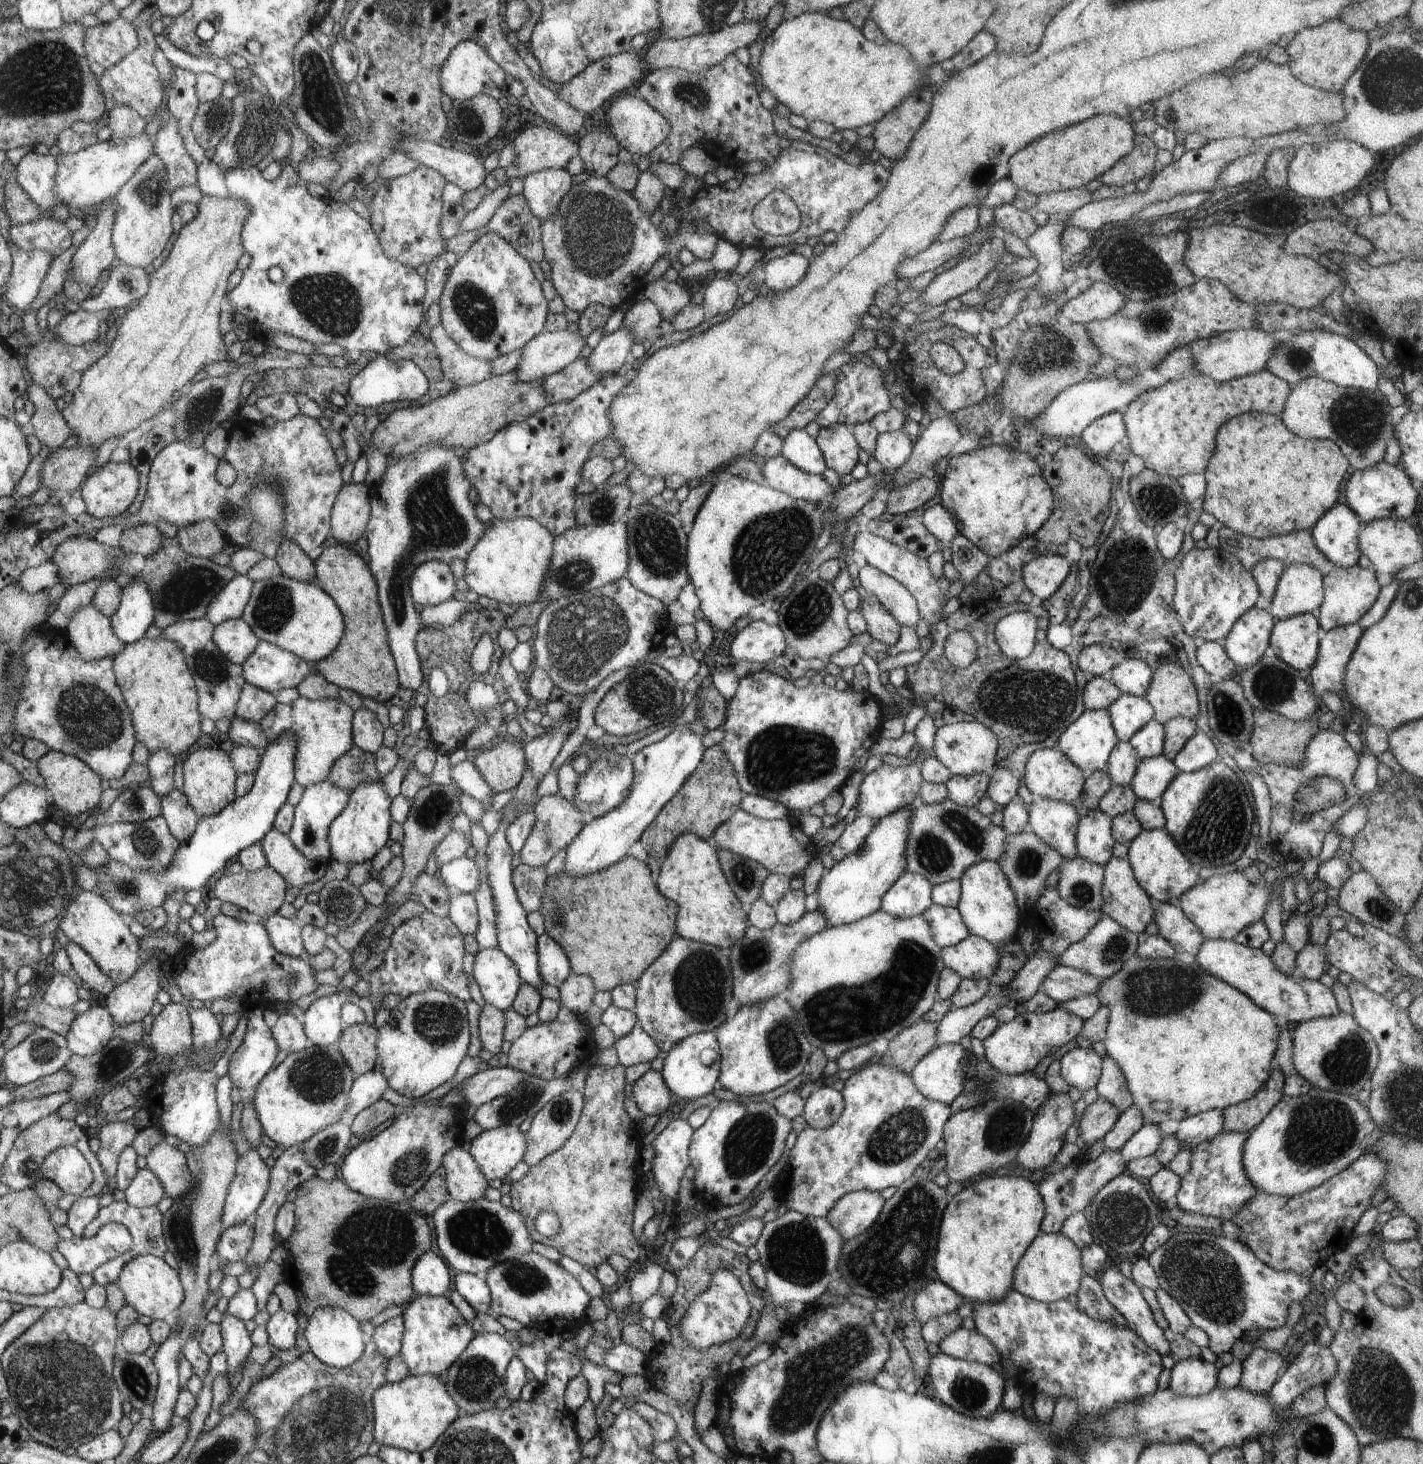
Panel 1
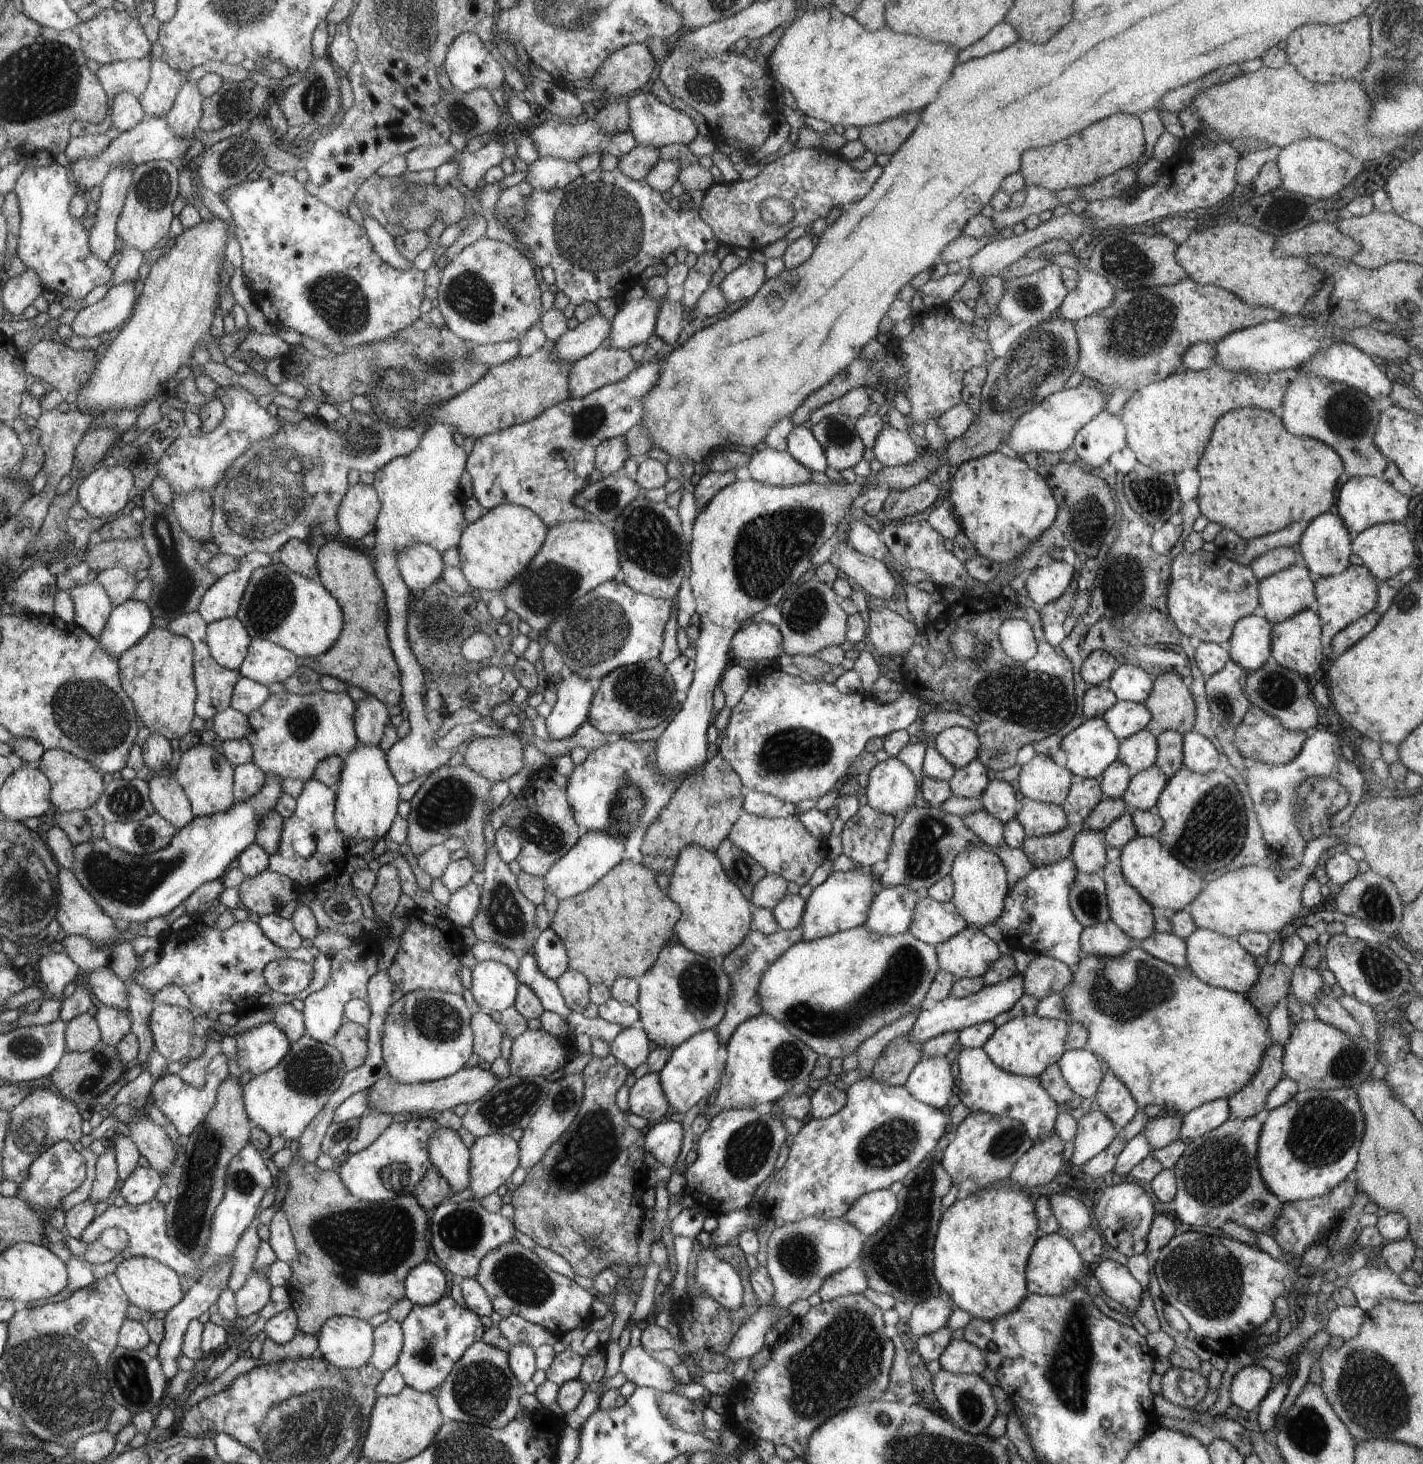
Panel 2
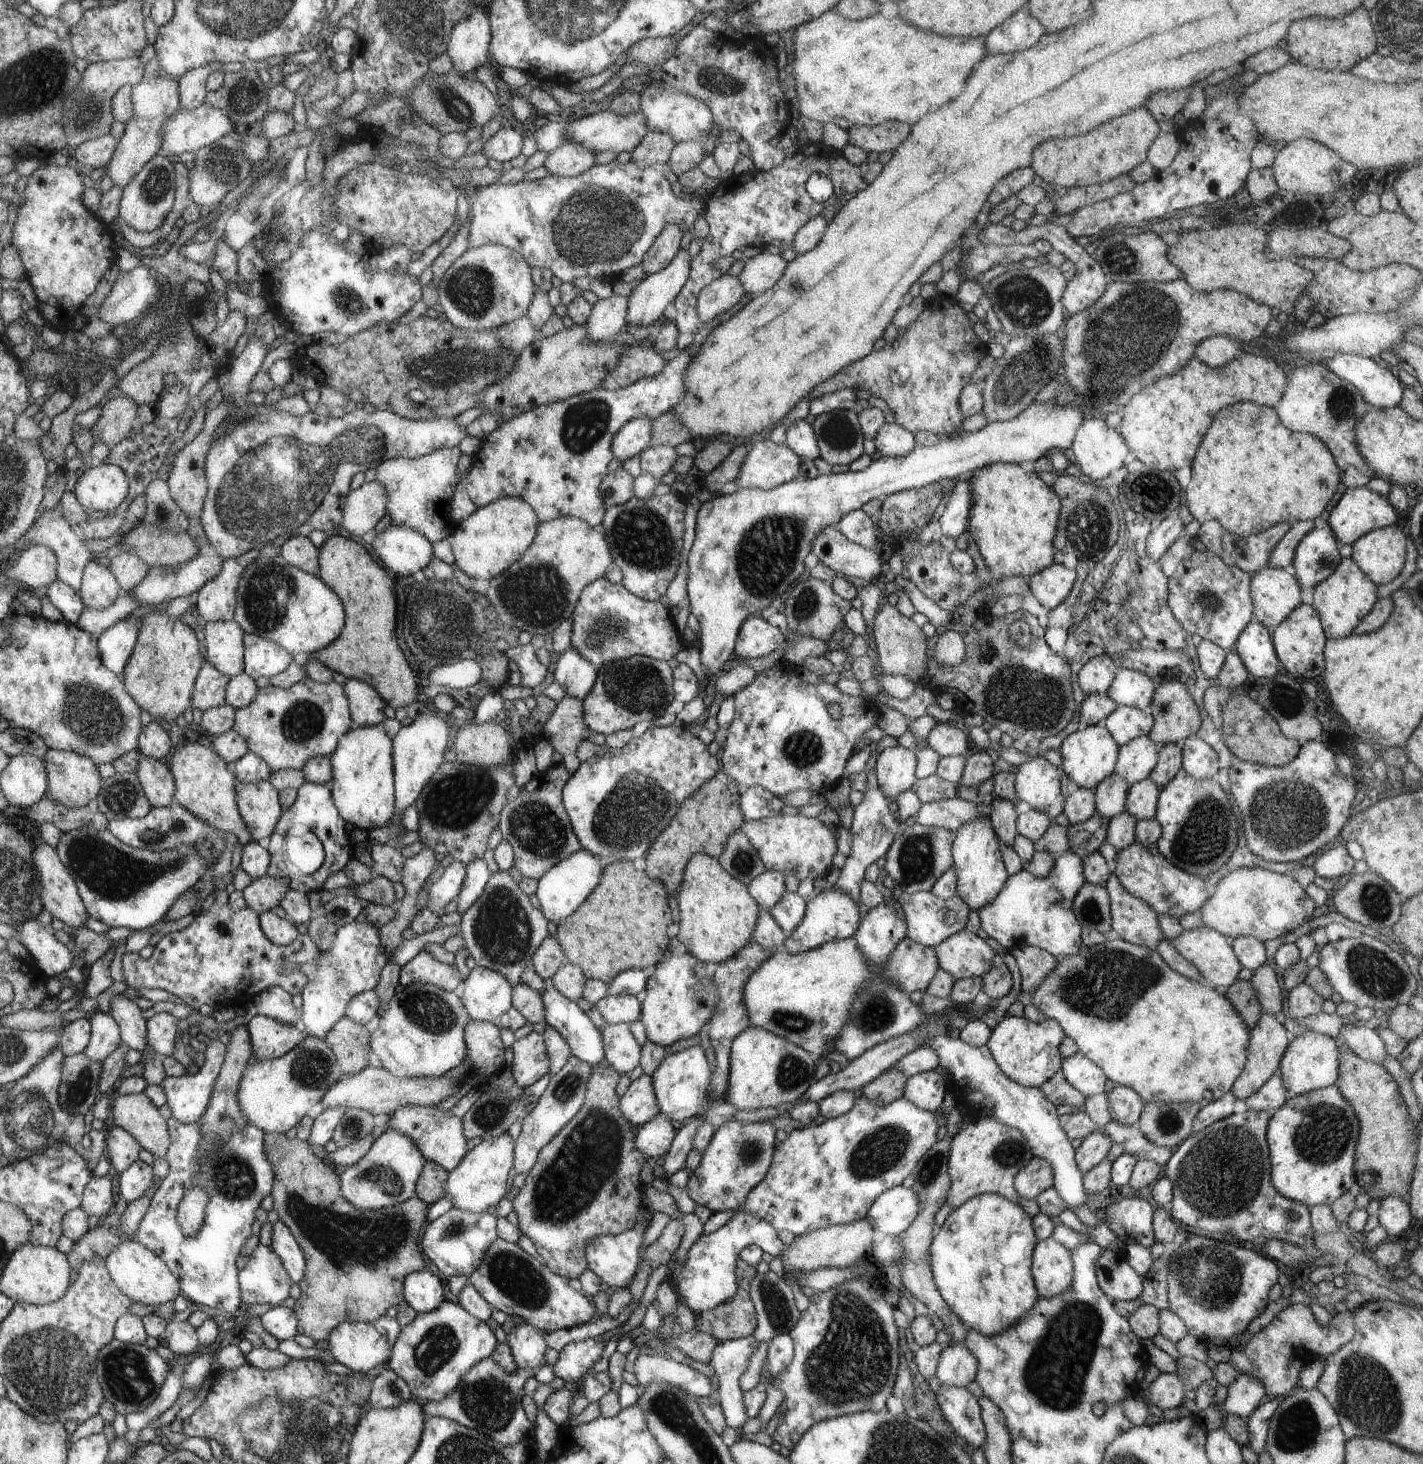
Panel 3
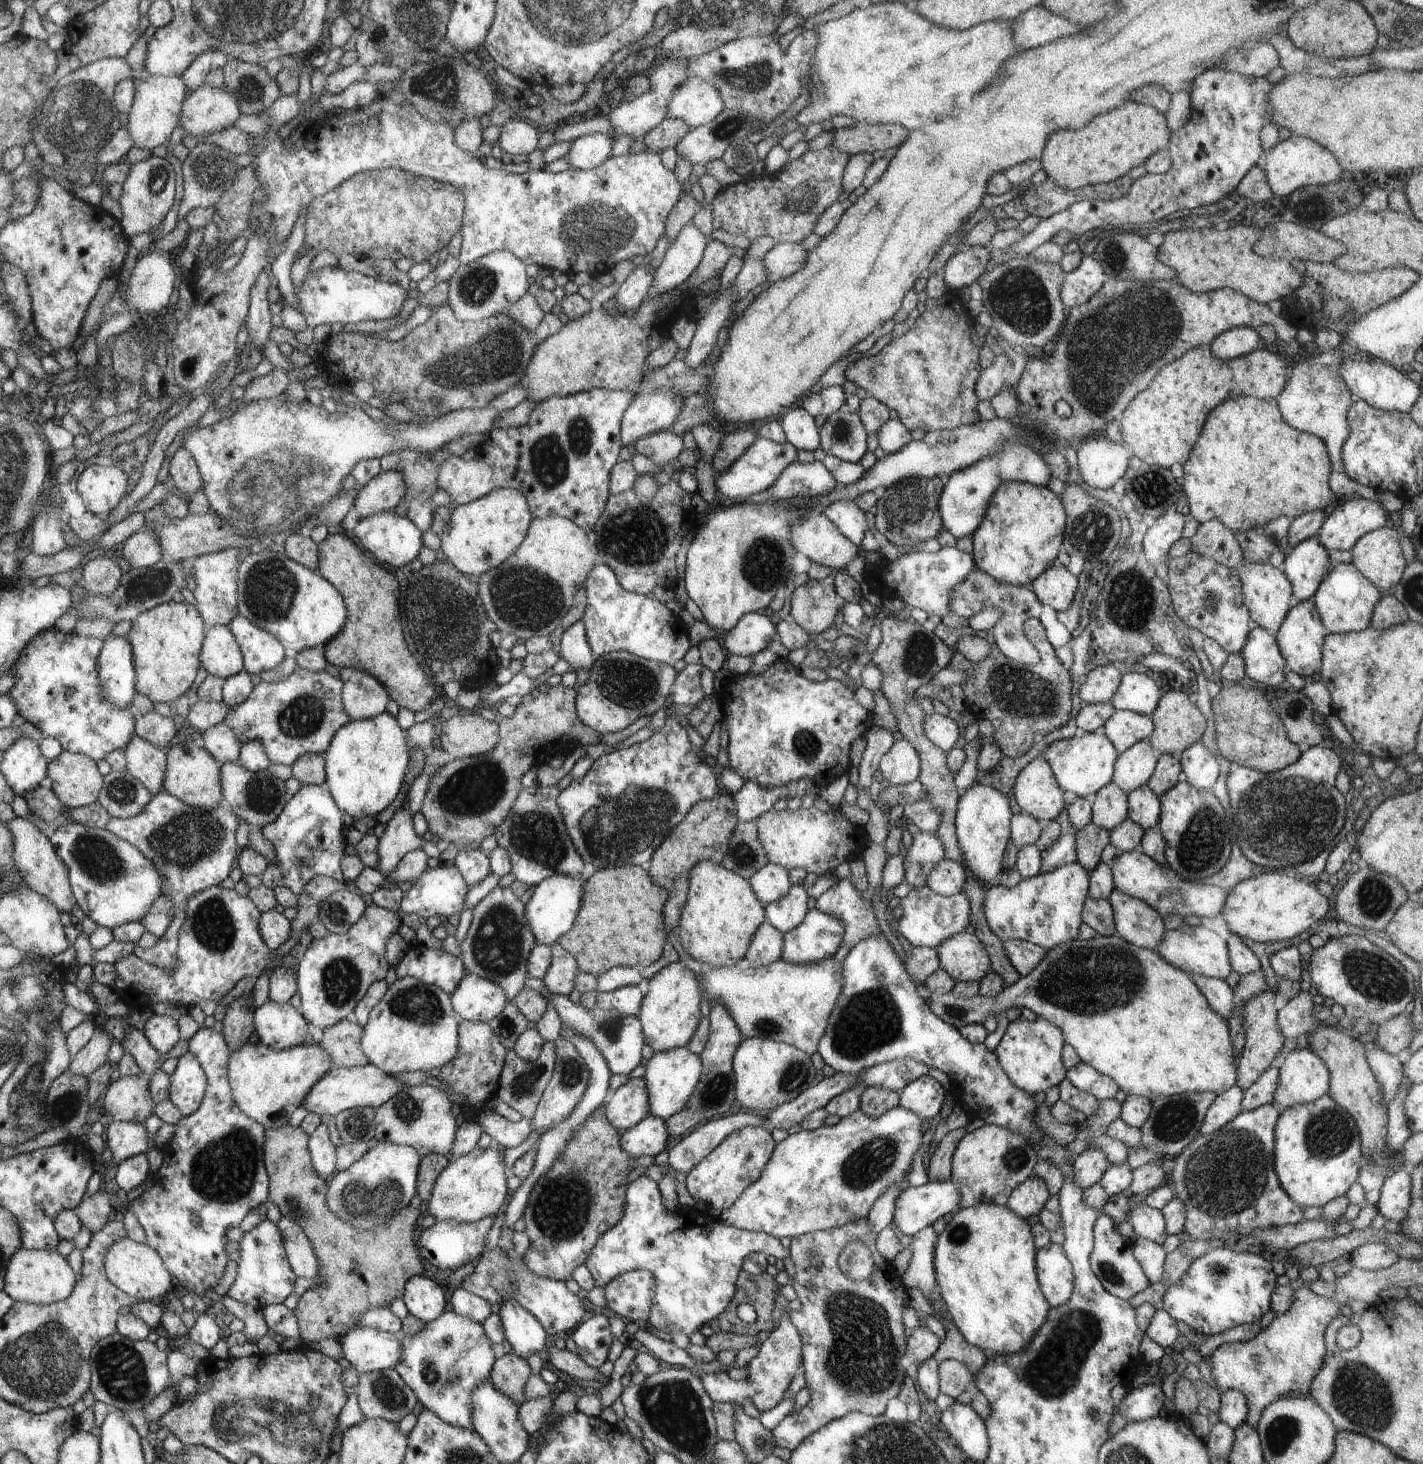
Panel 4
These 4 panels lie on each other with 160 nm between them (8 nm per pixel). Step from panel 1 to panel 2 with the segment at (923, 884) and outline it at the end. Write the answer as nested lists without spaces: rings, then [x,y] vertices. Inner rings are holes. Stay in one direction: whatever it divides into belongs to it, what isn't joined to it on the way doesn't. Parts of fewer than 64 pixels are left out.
[[[903,884],[878,890],[864,925],[877,935],[899,935],[909,930],[920,892]]]

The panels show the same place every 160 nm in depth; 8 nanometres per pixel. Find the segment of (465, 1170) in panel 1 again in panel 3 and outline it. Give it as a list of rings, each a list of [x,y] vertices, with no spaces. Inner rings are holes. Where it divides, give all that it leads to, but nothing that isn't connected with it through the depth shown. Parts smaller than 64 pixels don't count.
[[[410,1105],[395,1110],[389,1115],[390,1127],[399,1133],[408,1135],[419,1147],[423,1153],[423,1157],[429,1161],[435,1162],[447,1170],[449,1174],[460,1164],[460,1161],[466,1156],[468,1150],[468,1142],[462,1134],[462,1119],[442,1112],[438,1108],[419,1107],[418,1105]]]

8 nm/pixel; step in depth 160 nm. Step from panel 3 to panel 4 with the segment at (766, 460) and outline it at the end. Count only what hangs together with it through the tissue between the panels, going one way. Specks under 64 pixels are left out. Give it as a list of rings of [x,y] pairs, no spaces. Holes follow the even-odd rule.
[[[758,437],[734,464],[730,464],[725,472],[716,476],[714,484],[717,493],[735,501],[736,504],[742,504],[753,494],[766,491],[775,485],[779,481],[780,474],[783,474],[792,462],[796,462],[797,454],[798,450],[791,443],[778,443]]]

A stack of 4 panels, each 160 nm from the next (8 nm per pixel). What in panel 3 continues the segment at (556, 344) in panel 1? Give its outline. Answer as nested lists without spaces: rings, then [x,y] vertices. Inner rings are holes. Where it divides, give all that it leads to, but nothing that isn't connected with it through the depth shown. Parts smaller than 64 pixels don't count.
[[[612,295],[607,299],[598,299],[591,316],[586,321],[587,338],[592,343],[612,341],[626,326],[629,297]]]

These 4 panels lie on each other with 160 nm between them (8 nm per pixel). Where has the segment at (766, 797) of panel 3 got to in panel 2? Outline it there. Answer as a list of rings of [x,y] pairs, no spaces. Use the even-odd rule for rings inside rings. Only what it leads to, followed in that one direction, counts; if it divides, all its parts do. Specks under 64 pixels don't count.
[[[745,791],[744,809],[759,817],[775,819],[794,815],[795,804],[784,802],[772,795],[758,791]]]

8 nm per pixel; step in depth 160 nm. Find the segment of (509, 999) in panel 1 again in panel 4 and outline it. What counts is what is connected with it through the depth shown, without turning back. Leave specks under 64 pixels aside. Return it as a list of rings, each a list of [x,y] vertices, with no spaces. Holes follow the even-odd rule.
[[[468,974],[452,994],[454,1010],[462,1016],[463,1021],[490,1024],[507,1009],[509,1002],[507,992],[498,983],[476,974]]]

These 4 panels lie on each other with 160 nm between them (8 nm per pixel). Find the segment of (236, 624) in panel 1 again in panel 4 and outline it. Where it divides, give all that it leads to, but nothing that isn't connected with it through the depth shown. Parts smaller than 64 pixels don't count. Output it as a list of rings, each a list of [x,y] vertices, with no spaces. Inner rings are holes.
[[[228,625],[209,628],[200,662],[203,663],[205,675],[224,680],[243,671],[243,656]]]

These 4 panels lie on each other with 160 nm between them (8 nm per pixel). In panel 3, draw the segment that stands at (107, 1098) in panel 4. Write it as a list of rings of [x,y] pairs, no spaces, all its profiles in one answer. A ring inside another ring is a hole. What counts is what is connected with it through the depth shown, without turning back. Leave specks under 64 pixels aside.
[[[144,1093],[120,1095],[111,1098],[110,1111],[113,1125],[127,1130],[144,1150],[154,1158],[166,1158],[170,1148],[170,1137],[164,1118],[158,1108]]]

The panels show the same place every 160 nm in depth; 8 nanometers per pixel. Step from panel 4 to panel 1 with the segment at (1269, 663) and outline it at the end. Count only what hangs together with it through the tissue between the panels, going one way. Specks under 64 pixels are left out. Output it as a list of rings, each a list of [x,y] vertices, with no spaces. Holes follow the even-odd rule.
[[[1254,606],[1234,623],[1223,647],[1239,670],[1256,664],[1264,656],[1275,621],[1270,612]]]

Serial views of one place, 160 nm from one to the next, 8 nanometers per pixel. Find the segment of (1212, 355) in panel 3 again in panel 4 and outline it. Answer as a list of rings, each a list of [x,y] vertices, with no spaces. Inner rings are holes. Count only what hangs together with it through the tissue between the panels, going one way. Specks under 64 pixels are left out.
[[[1242,326],[1220,334],[1209,345],[1209,348],[1212,350],[1212,354],[1222,358],[1222,360],[1233,360],[1251,354],[1258,349],[1259,340],[1259,333],[1254,328]]]

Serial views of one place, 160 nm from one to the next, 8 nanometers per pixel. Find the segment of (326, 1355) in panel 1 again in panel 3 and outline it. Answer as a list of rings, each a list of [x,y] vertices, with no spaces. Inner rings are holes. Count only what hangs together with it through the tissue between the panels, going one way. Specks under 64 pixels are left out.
[[[343,1322],[327,1339],[334,1361],[354,1373],[366,1373],[391,1360],[392,1349],[386,1338],[370,1323]]]

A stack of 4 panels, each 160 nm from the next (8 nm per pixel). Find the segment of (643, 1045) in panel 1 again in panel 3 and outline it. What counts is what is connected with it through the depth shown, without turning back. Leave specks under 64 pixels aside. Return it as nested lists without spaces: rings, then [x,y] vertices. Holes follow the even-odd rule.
[[[606,1023],[601,1030],[603,1038],[603,1047],[605,1050],[605,1059],[619,1072],[630,1072],[638,1066],[640,1062],[640,1044],[632,1036],[628,1023],[610,1024]]]

